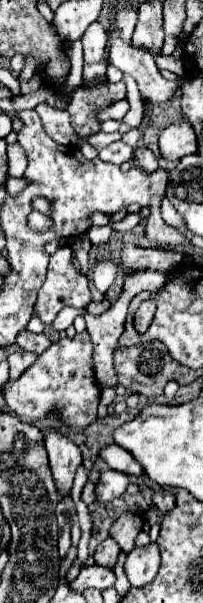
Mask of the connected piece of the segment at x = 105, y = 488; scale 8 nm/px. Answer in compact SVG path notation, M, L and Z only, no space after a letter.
M103 471L99 477L99 483L95 487L95 501L97 503L107 503L115 497L119 497L129 483L129 477L119 471Z

